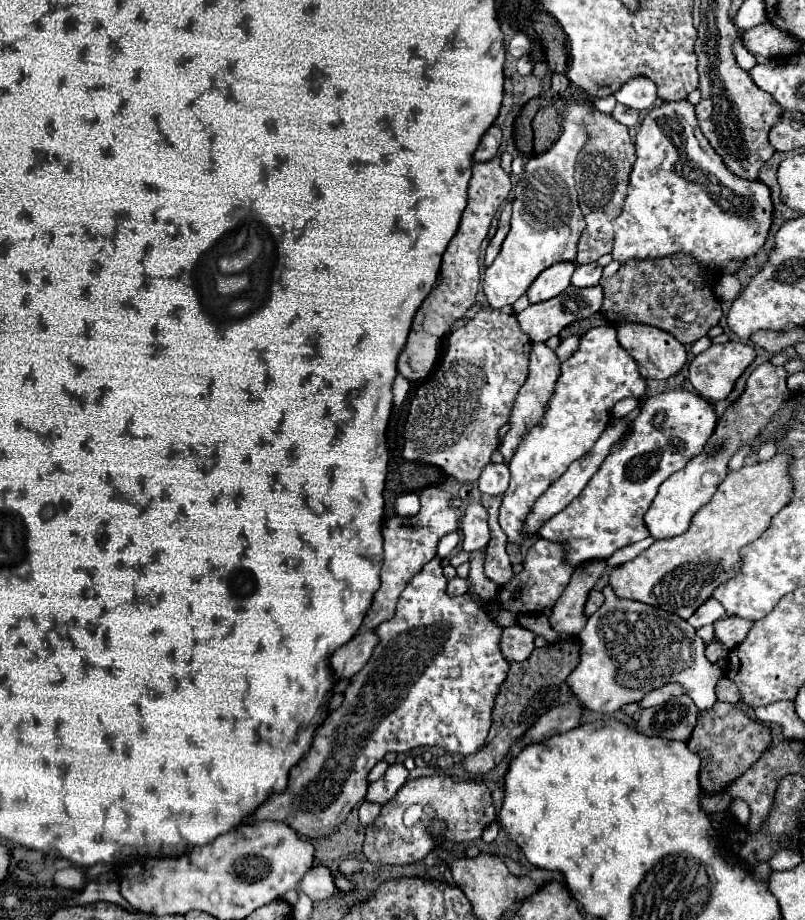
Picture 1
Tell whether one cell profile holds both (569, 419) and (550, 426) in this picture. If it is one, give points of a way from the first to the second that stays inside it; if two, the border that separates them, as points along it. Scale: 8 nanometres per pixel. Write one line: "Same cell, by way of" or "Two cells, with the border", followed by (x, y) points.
Same cell, by way of (559, 425)

